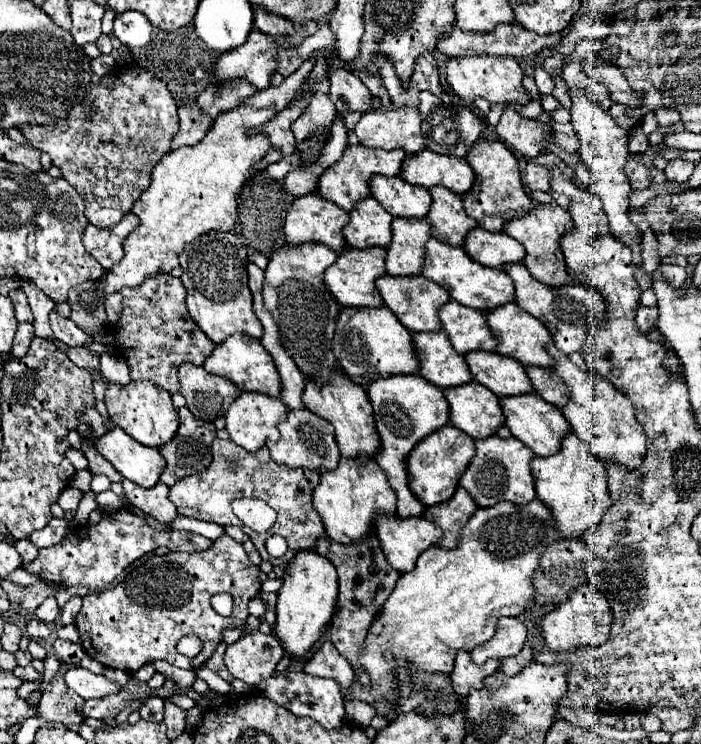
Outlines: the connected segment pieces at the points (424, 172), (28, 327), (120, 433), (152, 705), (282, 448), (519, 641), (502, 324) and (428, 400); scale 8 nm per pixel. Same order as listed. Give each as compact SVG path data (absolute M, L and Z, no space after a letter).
M425 149L405 157L401 165L401 179L423 189L443 185L455 195L465 195L475 183L475 173L465 159Z
M21 323L17 333L15 333L15 339L13 339L13 349L11 349L11 353L7 357L9 359L23 357L27 353L27 349L29 349L31 339L33 339L33 325L31 323L25 323L25 325Z
M121 427L107 431L95 447L111 465L129 481L149 489L159 481L165 469L165 459L155 447L145 447L129 437Z
M147 697L139 709L141 719L145 721L155 721L161 723L163 721L163 699L161 697Z
M295 409L287 413L287 419L277 425L281 439L279 441L267 441L265 445L271 449L271 457L277 463L283 463L287 467L307 467L319 471L321 467L333 469L339 463L339 449L335 443L335 431L331 423L321 419L319 415L307 411L307 409Z
M501 617L498 620L495 635L483 643L477 645L469 655L477 665L483 665L487 659L503 659L517 655L527 639L525 625L516 617Z
M509 303L495 311L489 311L487 321L489 321L489 327L495 333L495 337L501 341L497 345L497 351L501 355L509 355L523 365L537 365L537 367L547 367L547 369L555 367L553 357L545 349L553 339L551 339L549 331L543 327L543 323L539 323L539 319L535 319L533 315L527 315L527 311L519 309L515 303Z
M393 375L389 379L377 379L367 387L369 401L373 405L373 419L379 433L379 451L375 461L389 475L391 487L397 491L397 515L401 517L419 517L425 511L425 505L415 499L415 493L407 483L407 455L411 449L431 435L435 429L449 423L449 403L439 387L423 379L421 375Z

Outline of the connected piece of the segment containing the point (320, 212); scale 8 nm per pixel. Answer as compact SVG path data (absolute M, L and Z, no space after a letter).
M307 193L303 197L297 197L285 217L285 241L289 245L299 245L299 243L307 243L307 241L317 241L323 243L327 247L331 247L333 251L341 253L345 247L345 239L343 239L343 227L349 223L349 213L339 209L335 203L323 199L321 195L315 193Z

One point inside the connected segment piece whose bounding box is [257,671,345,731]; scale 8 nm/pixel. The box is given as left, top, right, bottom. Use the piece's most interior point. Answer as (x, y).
(315, 697)

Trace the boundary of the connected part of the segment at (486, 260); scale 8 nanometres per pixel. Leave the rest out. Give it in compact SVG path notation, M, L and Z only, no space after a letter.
M483 227L469 231L463 249L471 259L485 267L501 267L505 263L523 261L525 257L525 249L519 245L519 241L505 233L491 233Z

